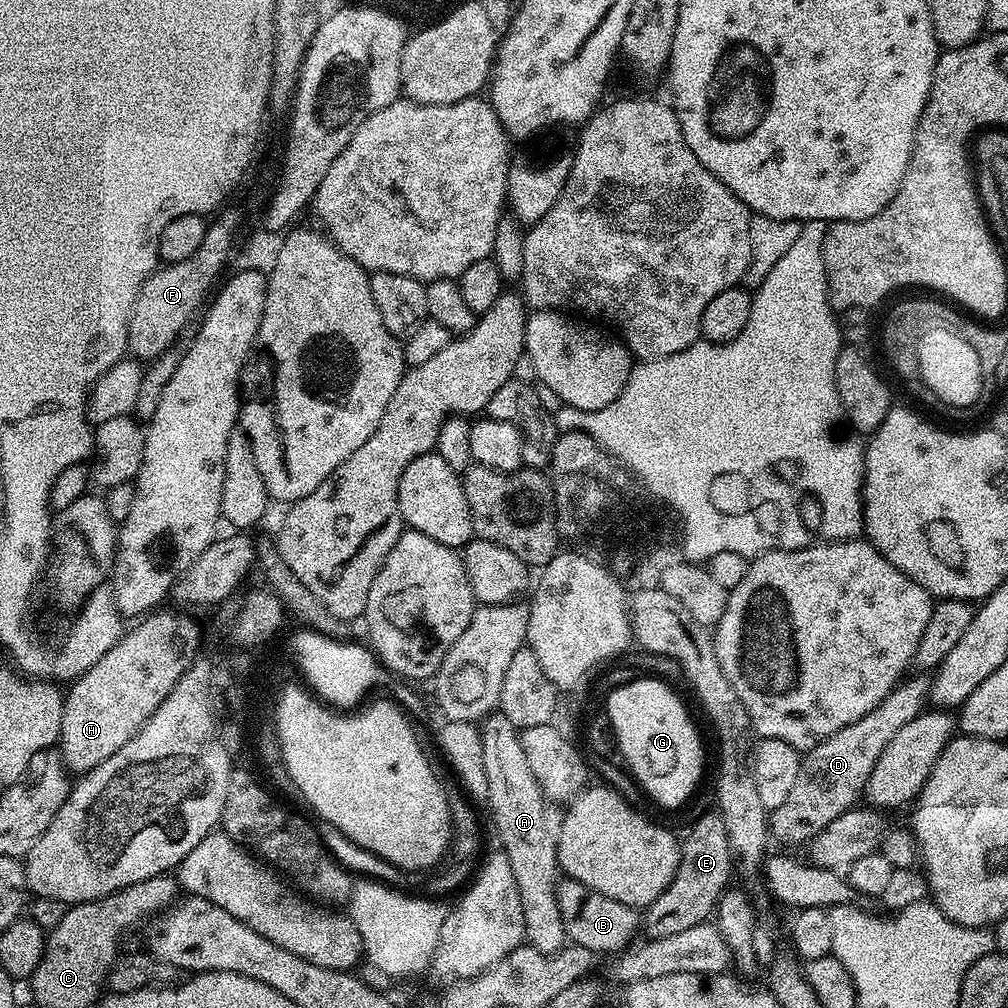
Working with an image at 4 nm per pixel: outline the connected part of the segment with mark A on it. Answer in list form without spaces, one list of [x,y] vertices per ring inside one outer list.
[[[496,710],[479,725],[482,734],[482,763],[486,766],[488,799],[486,807],[492,811],[496,832],[500,835],[503,855],[508,857],[510,870],[514,870],[514,882],[518,886],[518,898],[522,898],[524,934],[529,945],[547,954],[555,953],[566,944],[562,914],[558,910],[556,886],[561,875],[558,862],[561,817],[556,816],[553,805],[544,797],[530,762],[522,751],[520,733]]]

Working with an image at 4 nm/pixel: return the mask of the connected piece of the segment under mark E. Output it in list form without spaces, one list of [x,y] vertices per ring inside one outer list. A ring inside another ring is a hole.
[[[711,811],[693,822],[688,837],[683,837],[680,865],[670,886],[666,886],[643,913],[642,928],[645,933],[648,931],[648,940],[667,938],[705,923],[715,913],[720,895],[729,887],[734,861],[726,838],[726,822],[722,822],[719,811]]]

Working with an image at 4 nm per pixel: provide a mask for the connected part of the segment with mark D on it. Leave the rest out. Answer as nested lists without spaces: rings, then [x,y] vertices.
[[[924,674],[916,675],[920,676],[907,677],[897,684],[870,714],[838,729],[801,757],[791,791],[769,817],[769,829],[775,839],[786,844],[805,845],[861,799],[886,743],[906,722],[913,721],[925,709],[931,679]]]

